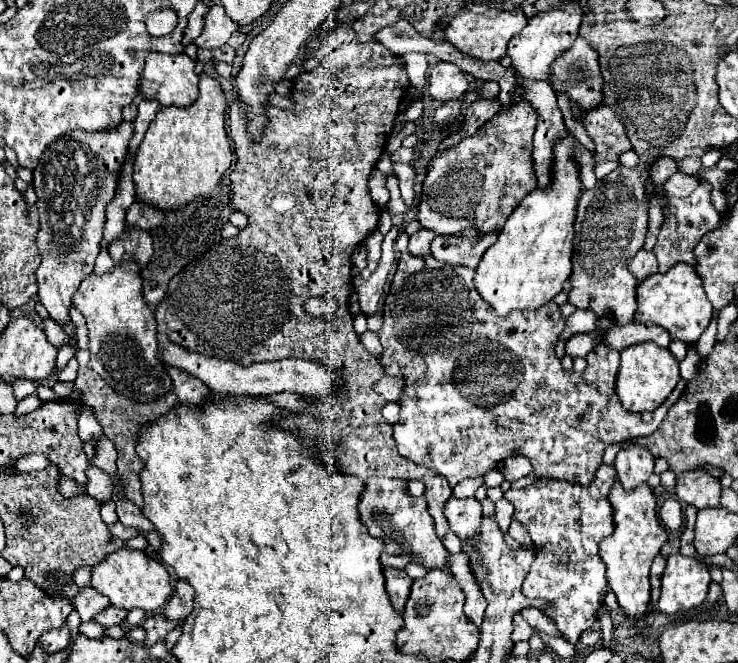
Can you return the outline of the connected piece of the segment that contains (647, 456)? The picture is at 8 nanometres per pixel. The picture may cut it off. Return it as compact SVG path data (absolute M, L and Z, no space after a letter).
M633 444L631 448L619 450L615 458L615 468L619 472L619 482L625 490L633 490L639 484L645 484L647 478L653 474L655 456L643 448Z

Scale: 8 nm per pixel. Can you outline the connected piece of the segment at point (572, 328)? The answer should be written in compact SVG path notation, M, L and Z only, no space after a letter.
M575 310L567 318L567 328L561 334L561 340L569 340L575 334L585 334L585 332L597 332L599 328L599 318L595 312L585 312L585 310Z

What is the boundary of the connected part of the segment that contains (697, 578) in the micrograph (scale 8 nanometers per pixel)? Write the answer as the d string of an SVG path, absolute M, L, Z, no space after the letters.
M673 554L667 558L667 568L661 578L661 594L657 608L663 614L677 614L701 606L709 592L709 570L703 562Z

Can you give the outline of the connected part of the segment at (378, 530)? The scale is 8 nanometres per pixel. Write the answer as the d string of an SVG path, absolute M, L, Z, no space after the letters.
M369 478L365 482L365 492L359 502L359 514L365 526L369 528L369 534L385 540L385 552L395 556L409 554L415 558L417 564L421 564L427 570L441 568L443 572L451 574L451 568L445 564L449 558L447 548L441 544L441 540L435 534L433 518L427 512L425 502L417 502L407 492L407 482L397 478Z

